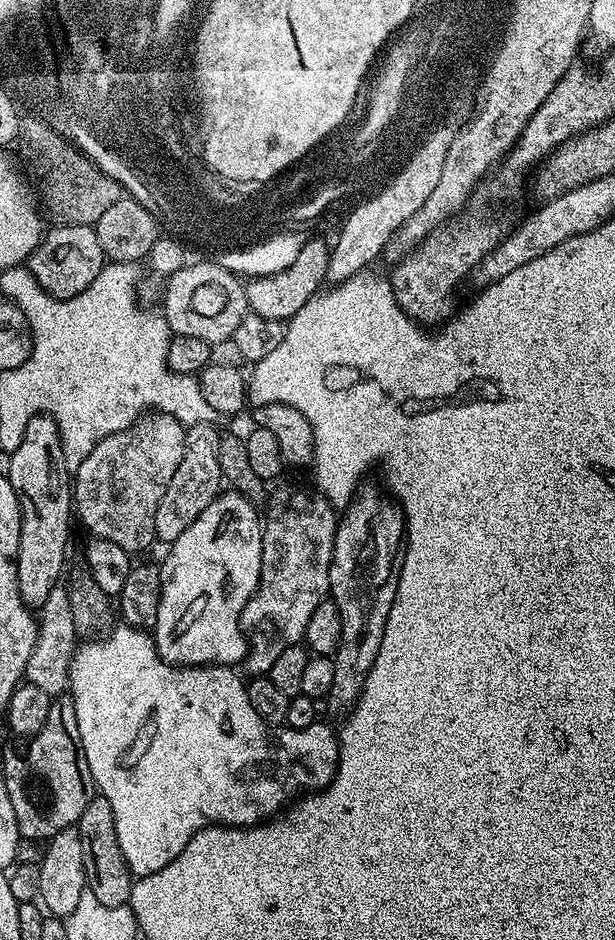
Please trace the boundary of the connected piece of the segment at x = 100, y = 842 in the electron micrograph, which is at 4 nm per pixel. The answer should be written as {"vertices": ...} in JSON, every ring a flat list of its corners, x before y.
{"vertices":[[93,795,92,801,86,806,86,810,82,810,80,821,74,826,82,838,82,858,84,859,84,879,87,891,92,892,94,898,98,898,98,902,102,902,102,906,106,906,107,908,125,907,132,893,134,877,128,871,128,867,122,858,122,852,118,846,118,836,114,830,114,810,110,810,110,802,106,802,106,798,102,795]]}

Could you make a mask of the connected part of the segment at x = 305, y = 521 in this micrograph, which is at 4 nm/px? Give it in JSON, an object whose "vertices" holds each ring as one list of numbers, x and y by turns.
{"vertices":[[284,492,281,496,274,497,268,508,268,516,266,512,262,520,264,537,260,581,256,593,250,598,250,602,246,602,240,615,240,631,248,642,248,652,243,658,242,668,252,678,263,677,283,652,297,647,303,641,306,626,310,626,310,614,314,614,314,610,318,610,318,606,329,595,338,512,325,496,312,492]]}

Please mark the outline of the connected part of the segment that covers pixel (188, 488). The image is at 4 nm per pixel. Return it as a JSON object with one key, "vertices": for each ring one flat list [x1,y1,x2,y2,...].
{"vertices":[[215,423,194,424,185,431,182,462,178,466,178,470,174,470,174,478,170,478,170,482,166,486,166,494,162,494,162,502,158,502,158,514,154,514,156,540,160,542,164,540,165,545,174,543,178,534,182,534,182,530,186,530,186,526,194,523,198,514,202,514,202,510,206,510,206,506,210,506,210,502,215,500,222,491,222,479,218,466,218,448,222,436,220,432,216,433,216,427]]}

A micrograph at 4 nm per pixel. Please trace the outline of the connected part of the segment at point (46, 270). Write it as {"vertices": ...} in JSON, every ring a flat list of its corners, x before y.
{"vertices":[[61,224,53,229,53,232,52,229,45,231,43,240,26,261,26,267,42,290,59,300,69,300,82,294,94,282,94,278,98,278,104,269,106,257,93,225]]}

